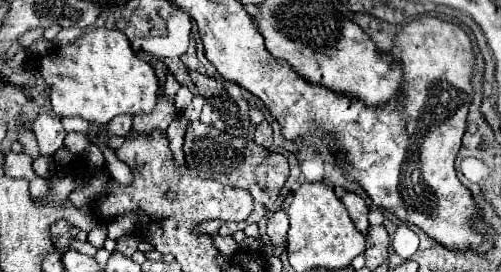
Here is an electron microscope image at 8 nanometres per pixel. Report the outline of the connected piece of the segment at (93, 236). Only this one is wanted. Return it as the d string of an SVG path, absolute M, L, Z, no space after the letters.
M98 224L92 231L88 233L88 242L98 249L103 247L103 244L107 238L106 225Z

